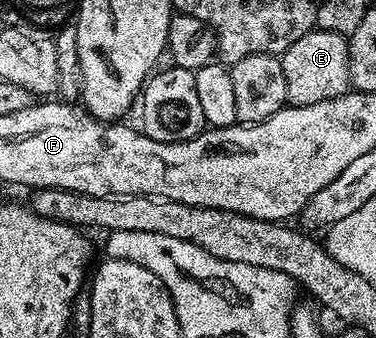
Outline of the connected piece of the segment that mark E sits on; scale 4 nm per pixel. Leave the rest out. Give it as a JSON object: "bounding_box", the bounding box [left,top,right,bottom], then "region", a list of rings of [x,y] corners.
{"bounding_box":[280,29,351,107],"region":[[[317,29],[309,31],[304,33],[304,37],[300,37],[300,41],[292,41],[292,45],[288,45],[288,49],[282,52],[280,58],[284,65],[284,81],[288,84],[286,101],[291,107],[316,105],[316,101],[335,99],[351,90],[350,45],[345,35],[332,33],[331,31],[319,31]]]}

